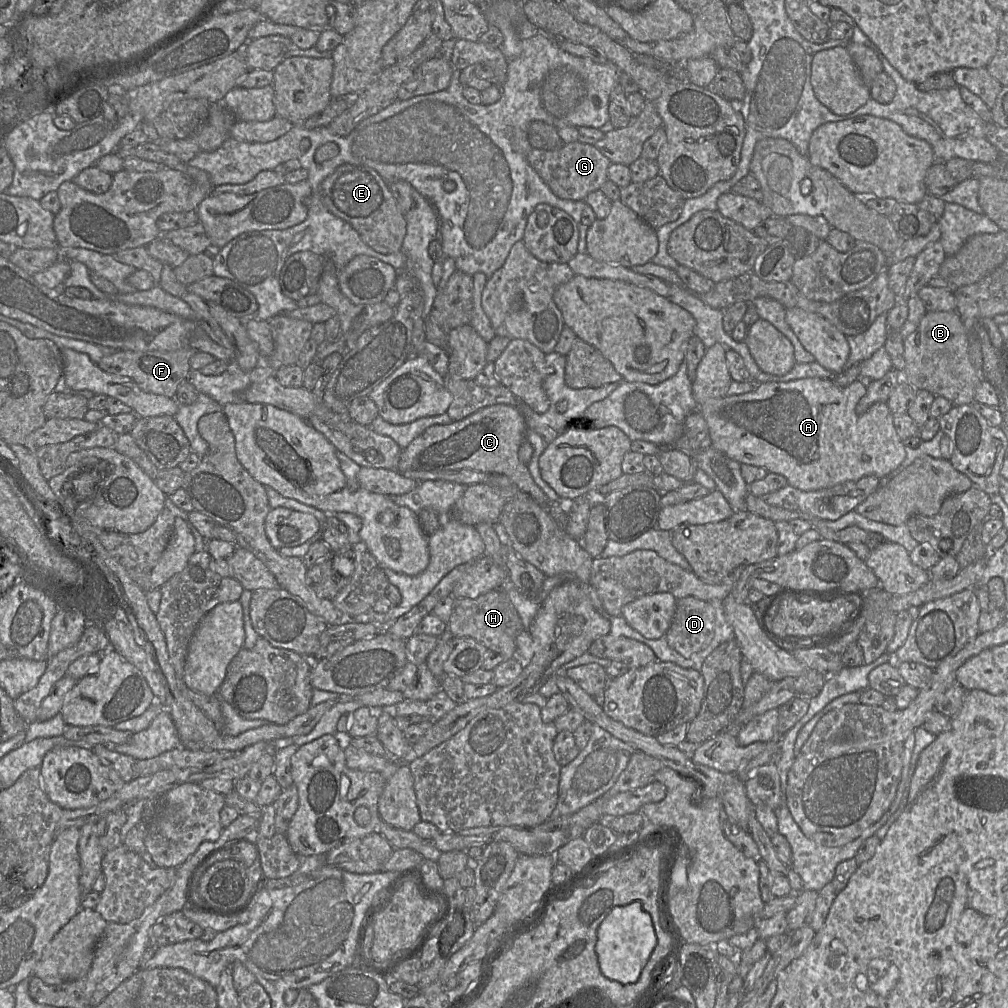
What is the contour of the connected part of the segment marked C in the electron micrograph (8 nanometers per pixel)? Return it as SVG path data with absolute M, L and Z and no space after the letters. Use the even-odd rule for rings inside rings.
M507 404L491 405L451 424L427 428L402 449L398 472L417 482L439 480L439 473L459 470L506 475L520 491L546 508L550 502L532 479L527 465L518 457L526 431L526 422L518 407Z

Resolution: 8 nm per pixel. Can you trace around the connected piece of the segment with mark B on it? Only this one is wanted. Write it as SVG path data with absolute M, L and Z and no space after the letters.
M927 311L918 328L904 338L905 368L902 379L918 390L927 390L934 396L948 399L953 406L972 404L981 375L975 369L968 354L969 334L957 311Z

